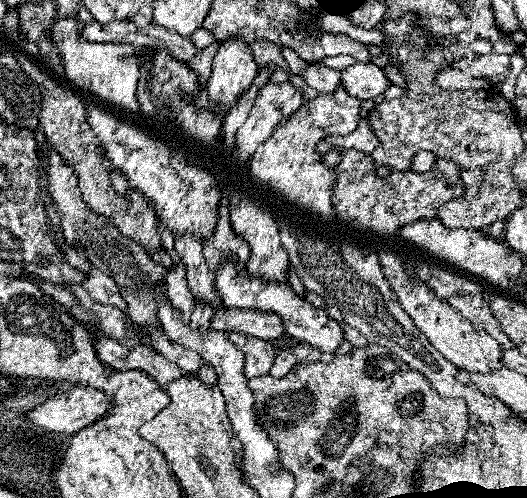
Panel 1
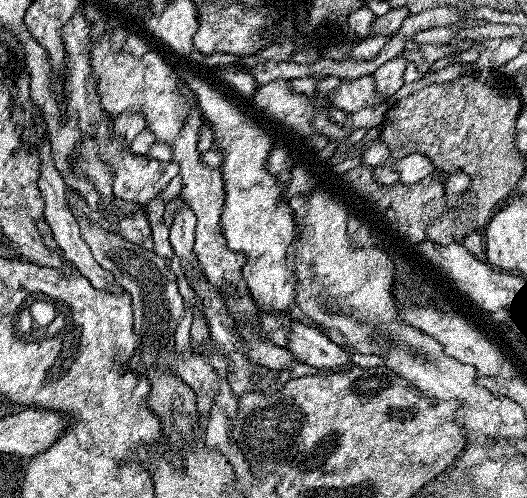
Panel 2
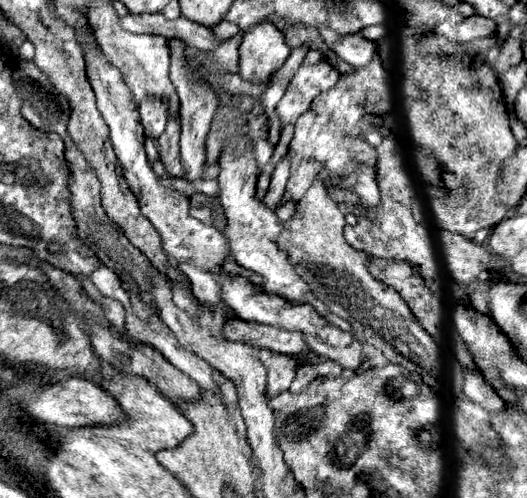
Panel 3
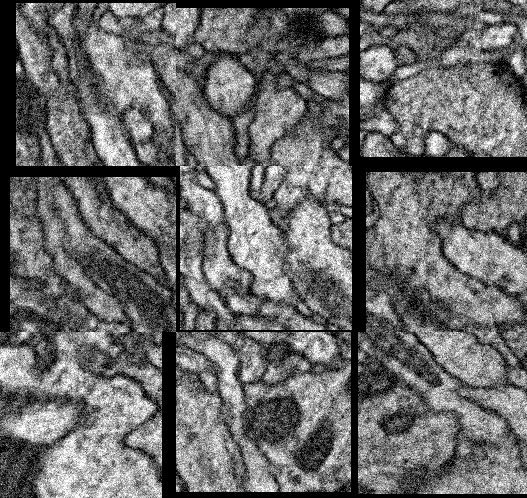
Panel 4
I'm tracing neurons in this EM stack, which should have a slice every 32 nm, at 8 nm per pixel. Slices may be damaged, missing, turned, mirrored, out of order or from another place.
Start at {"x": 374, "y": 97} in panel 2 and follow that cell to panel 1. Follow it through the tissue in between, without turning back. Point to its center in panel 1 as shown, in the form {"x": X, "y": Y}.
{"x": 323, "y": 80}

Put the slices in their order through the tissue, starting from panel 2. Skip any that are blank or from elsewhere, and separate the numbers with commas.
2, 4, 1, 3

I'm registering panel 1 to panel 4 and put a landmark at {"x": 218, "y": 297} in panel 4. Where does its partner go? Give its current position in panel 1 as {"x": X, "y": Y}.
{"x": 214, "y": 288}

